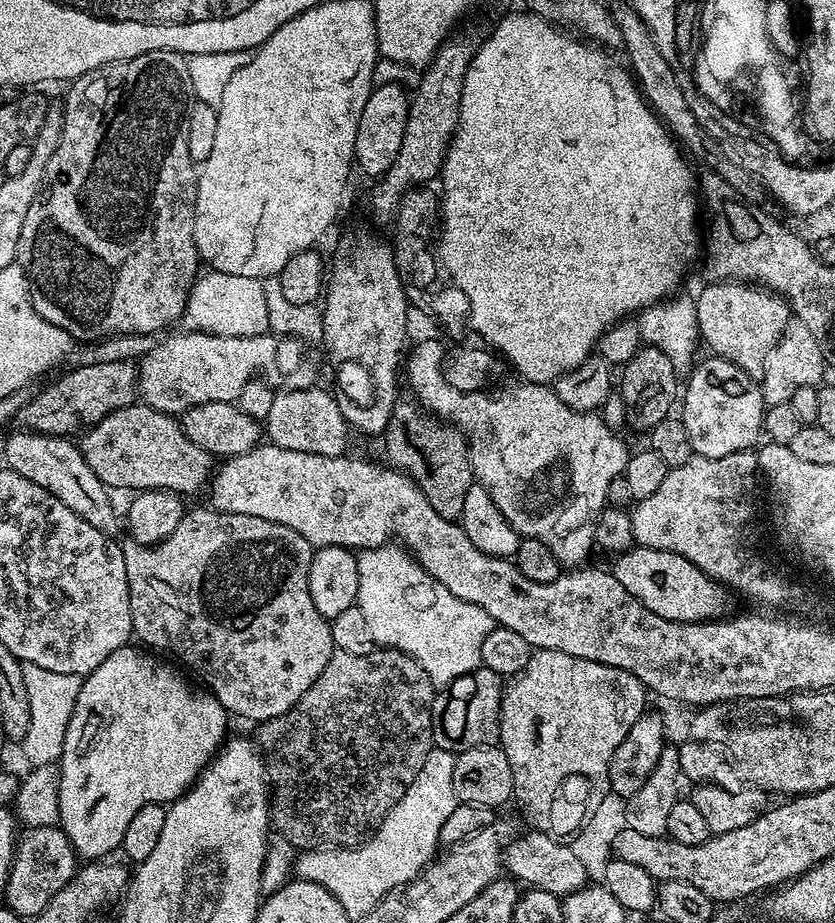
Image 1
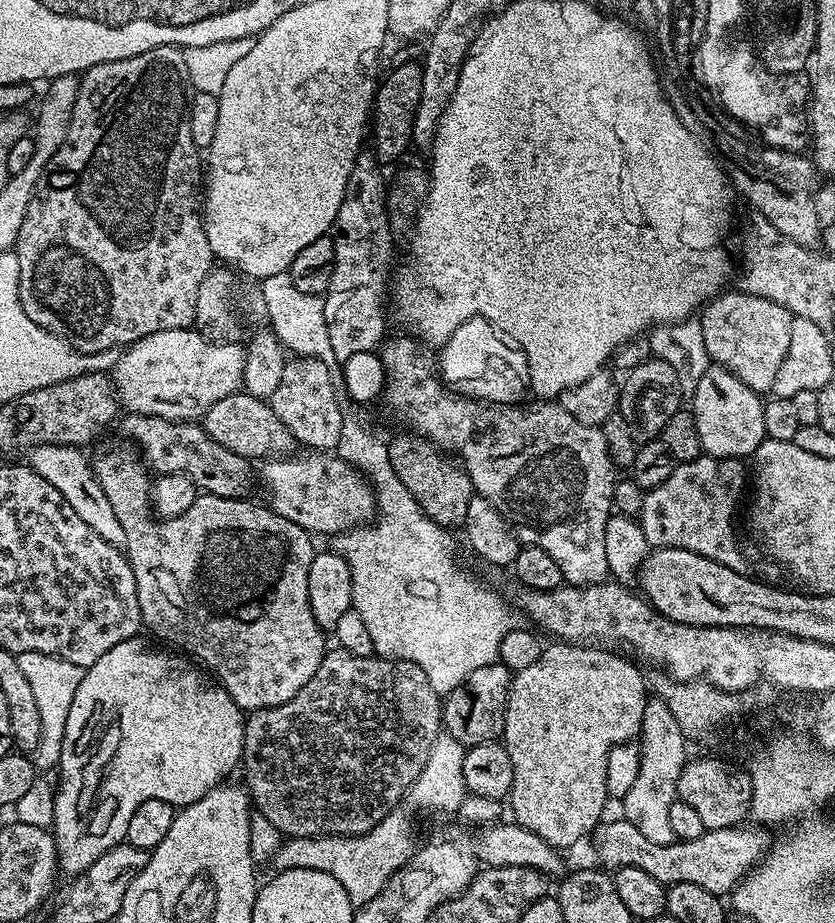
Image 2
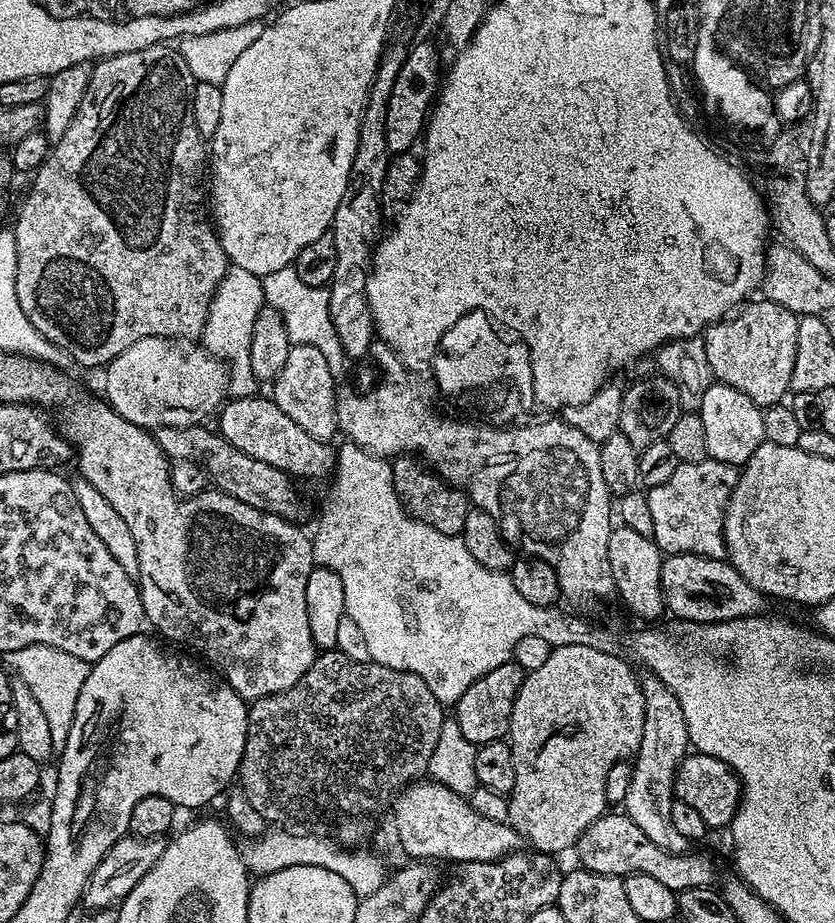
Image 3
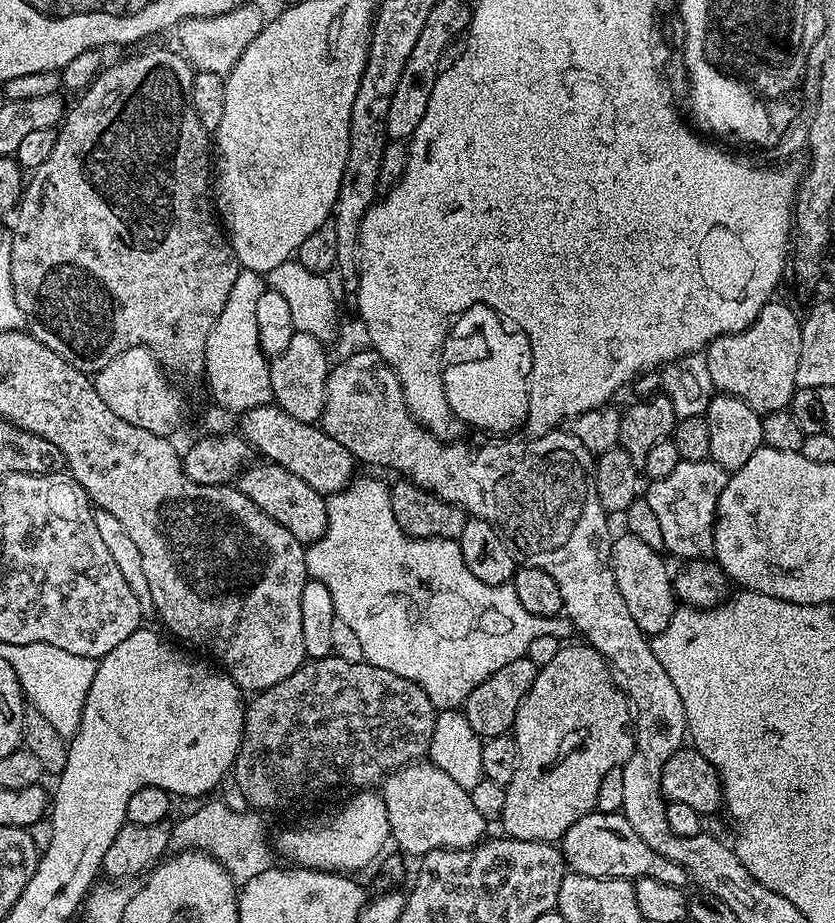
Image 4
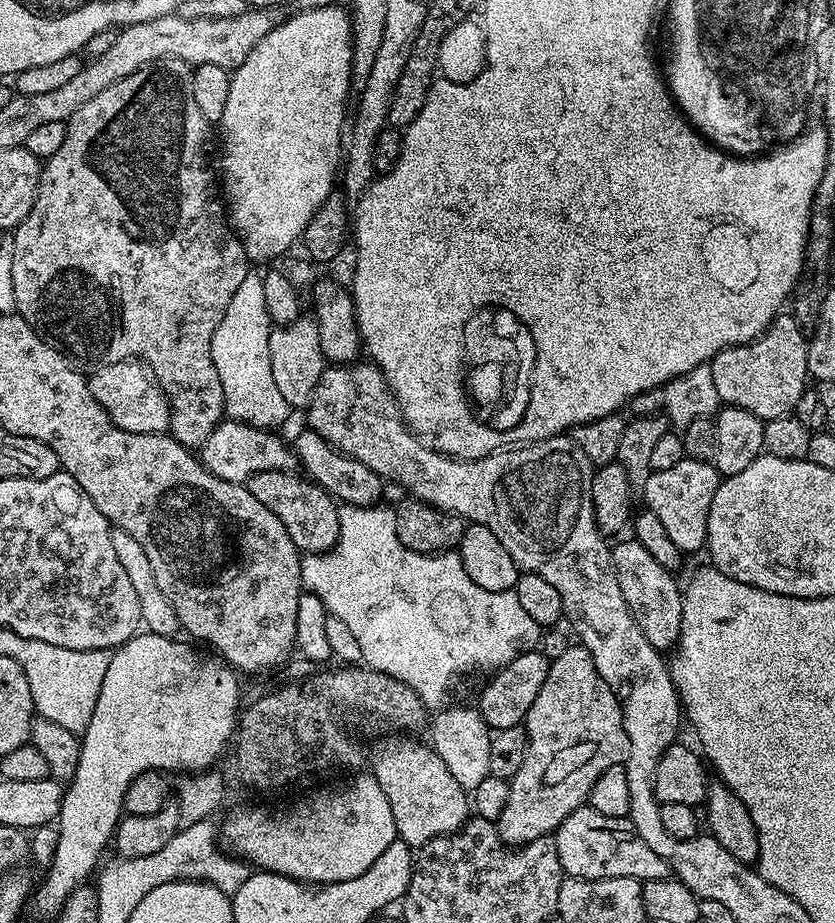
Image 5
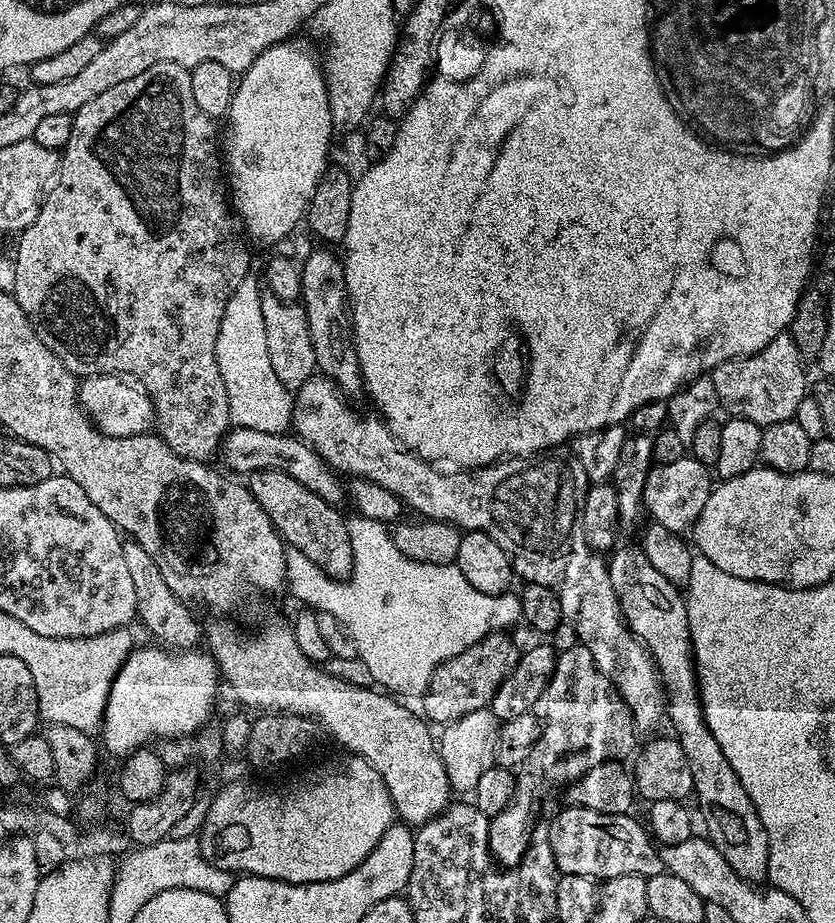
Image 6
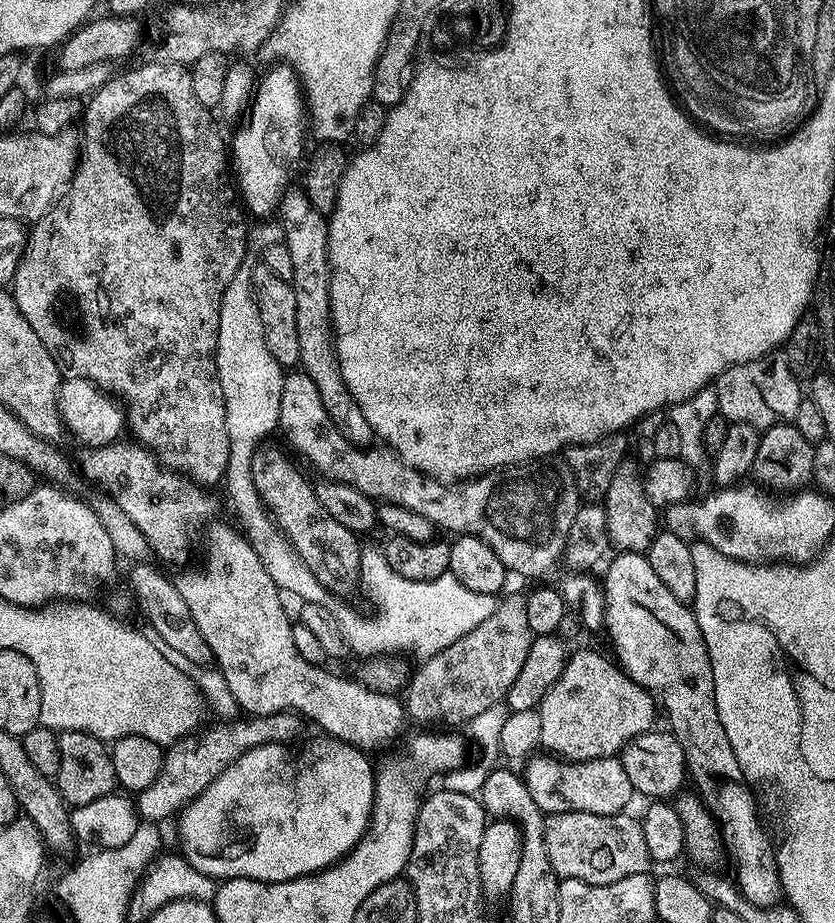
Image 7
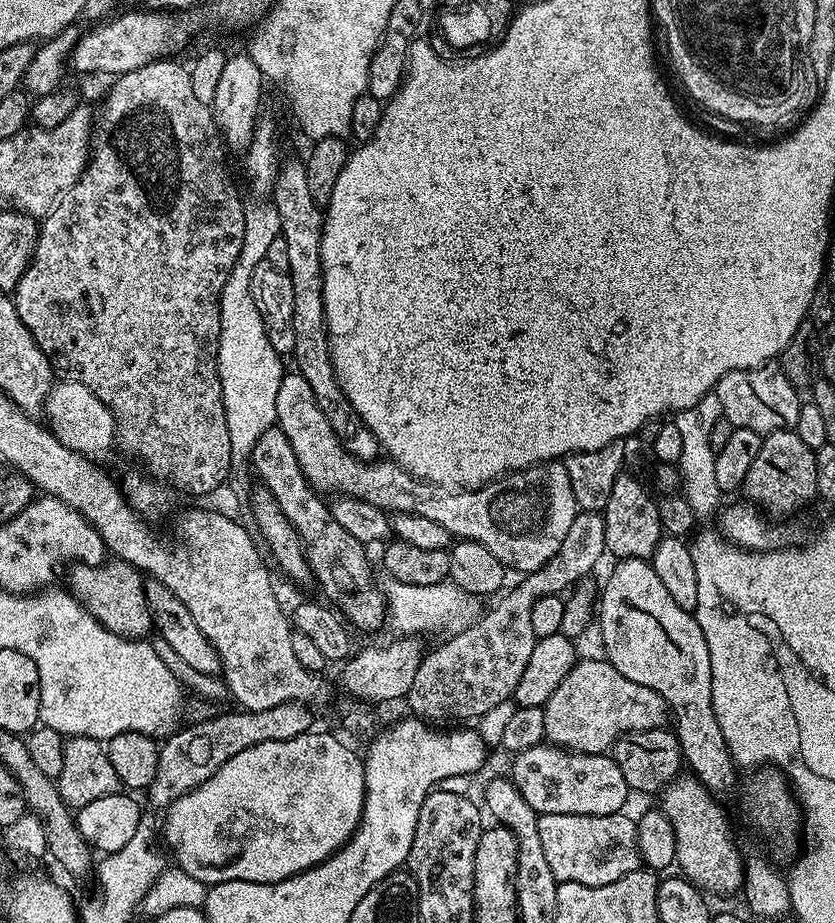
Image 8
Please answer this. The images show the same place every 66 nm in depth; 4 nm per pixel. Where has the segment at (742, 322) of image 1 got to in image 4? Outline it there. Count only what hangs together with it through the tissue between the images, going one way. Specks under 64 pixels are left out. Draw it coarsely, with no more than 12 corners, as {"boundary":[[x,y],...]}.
{"boundary":[[770,302],[703,353],[717,393],[761,414],[797,390],[802,320]]}

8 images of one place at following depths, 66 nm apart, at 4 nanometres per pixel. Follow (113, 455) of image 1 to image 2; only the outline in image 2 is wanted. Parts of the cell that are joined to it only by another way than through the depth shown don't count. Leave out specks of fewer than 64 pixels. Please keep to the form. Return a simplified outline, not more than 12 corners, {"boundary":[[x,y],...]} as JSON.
{"boundary":[[135,414],[124,432],[153,473],[249,495],[253,465],[199,423]]}

